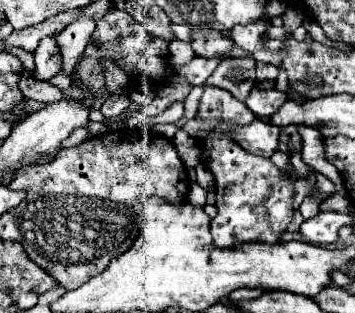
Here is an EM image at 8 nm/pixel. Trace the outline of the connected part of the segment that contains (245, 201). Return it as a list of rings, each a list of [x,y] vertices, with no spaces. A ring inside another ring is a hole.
[[[201,133],[201,157],[207,161],[215,177],[215,207],[217,215],[211,221],[211,235],[217,247],[233,247],[235,243],[275,243],[293,221],[293,179],[285,179],[281,171],[265,157],[249,155],[237,147],[225,133]]]

